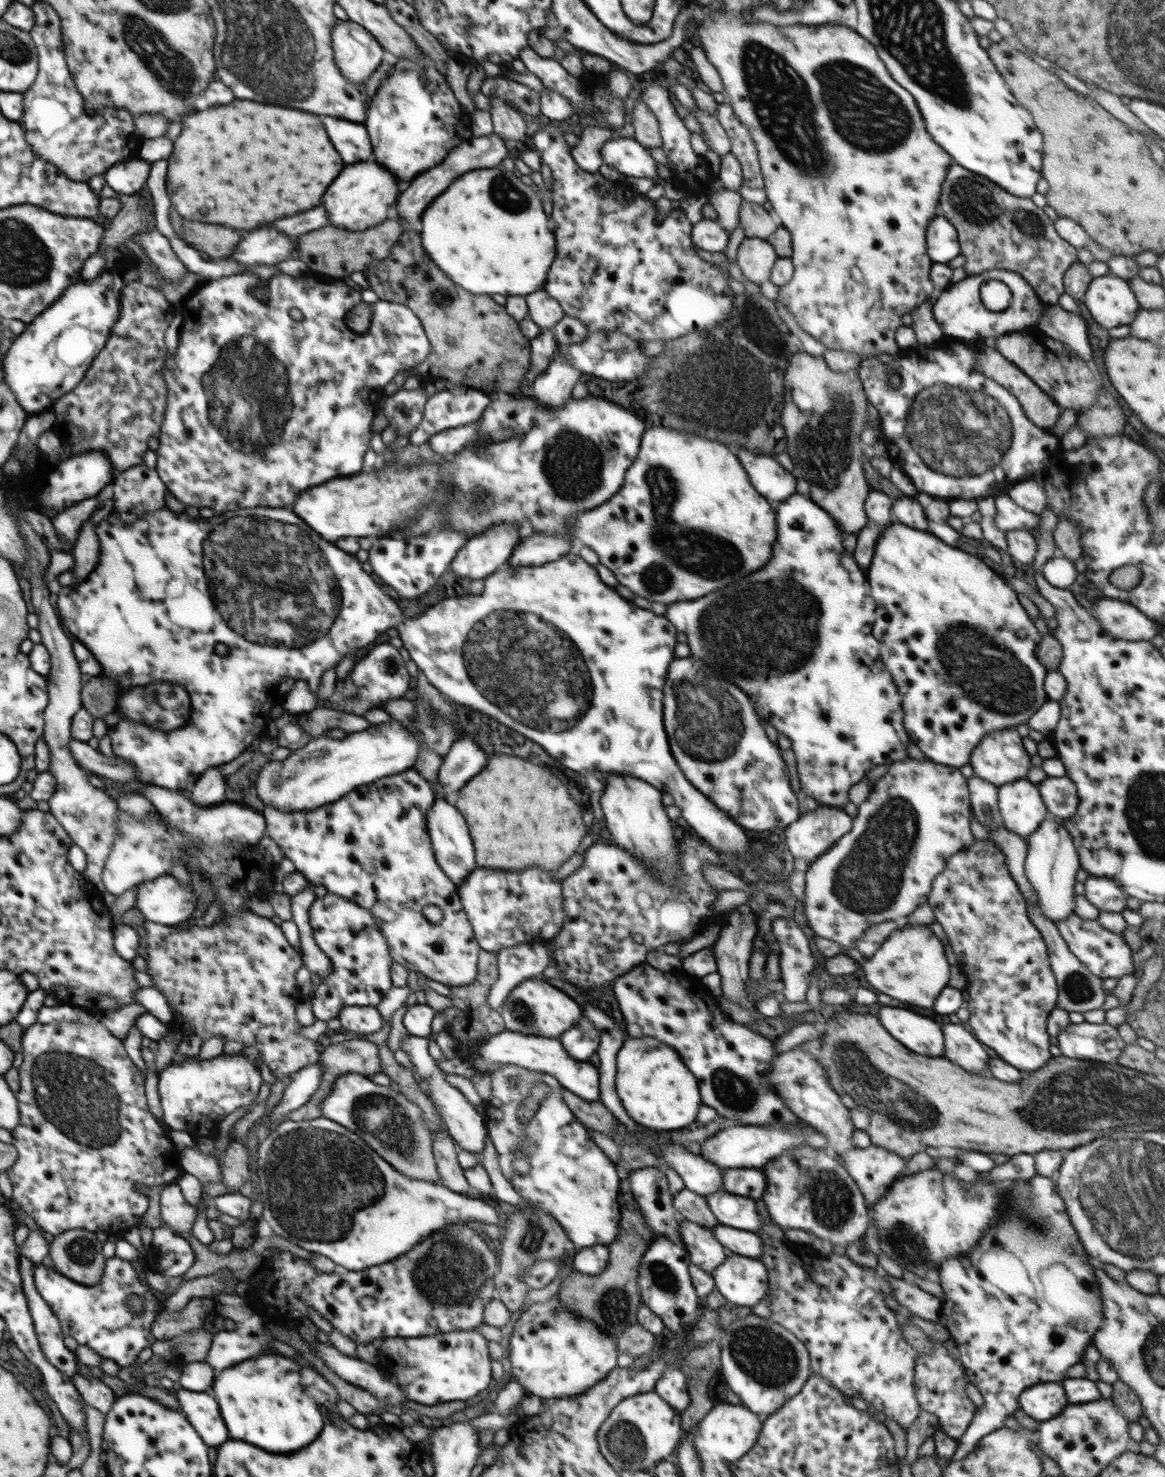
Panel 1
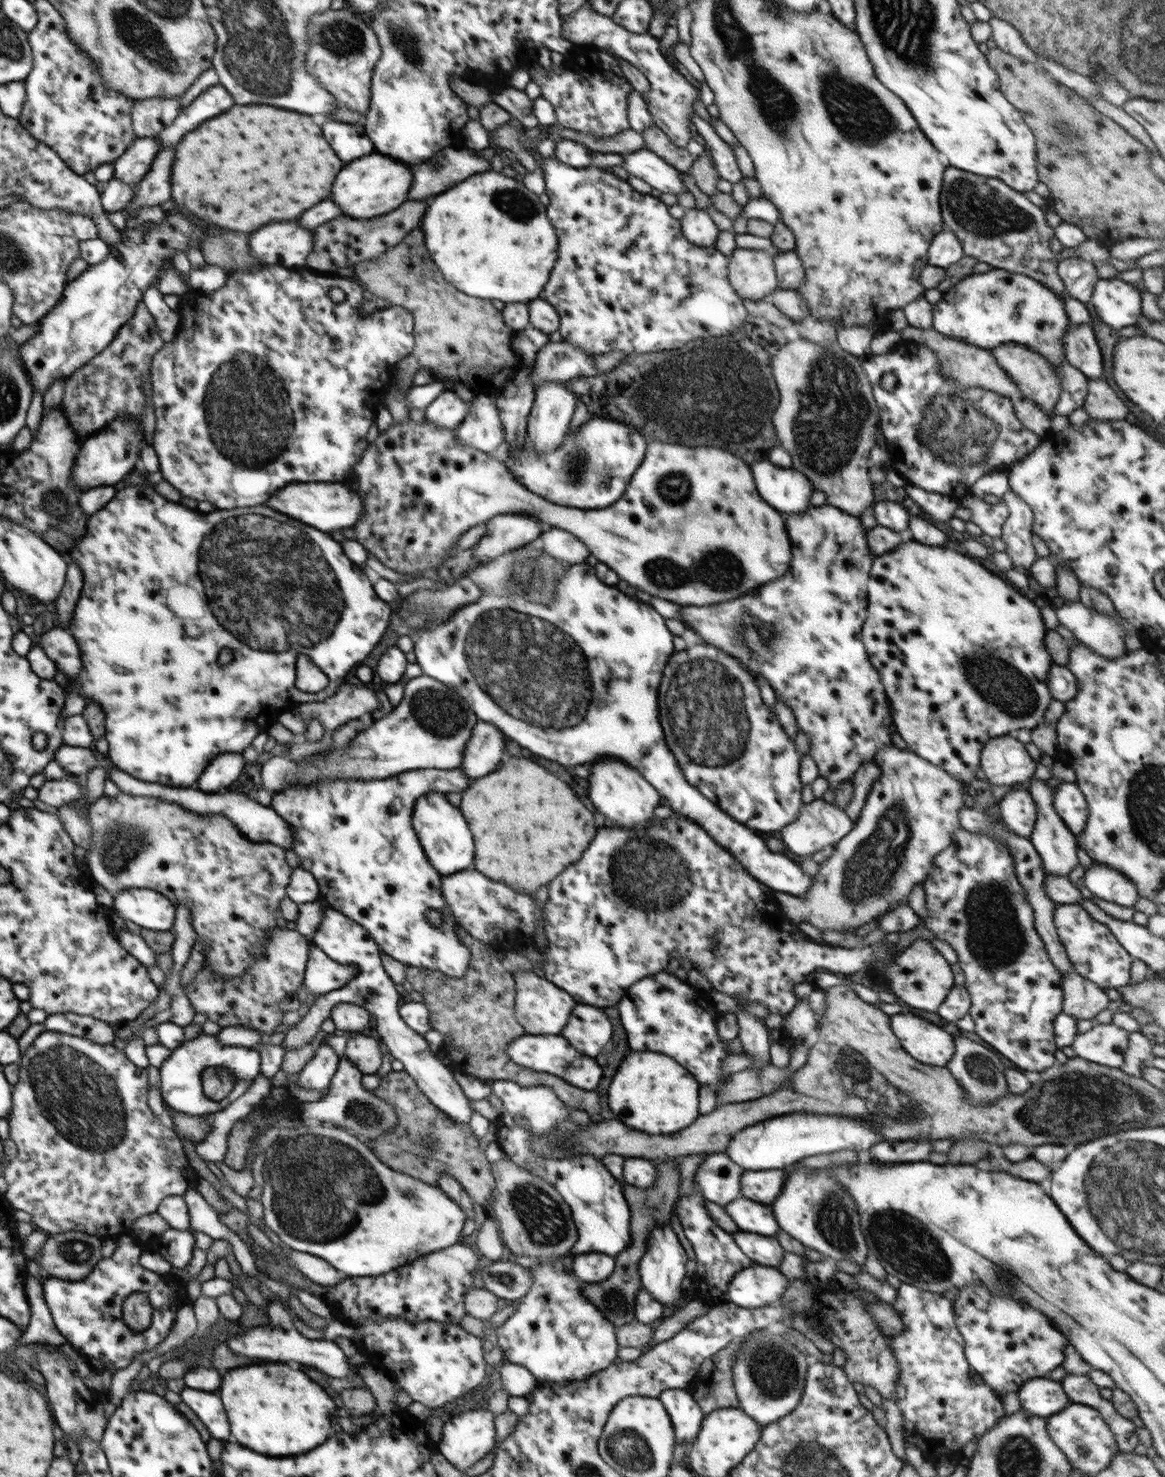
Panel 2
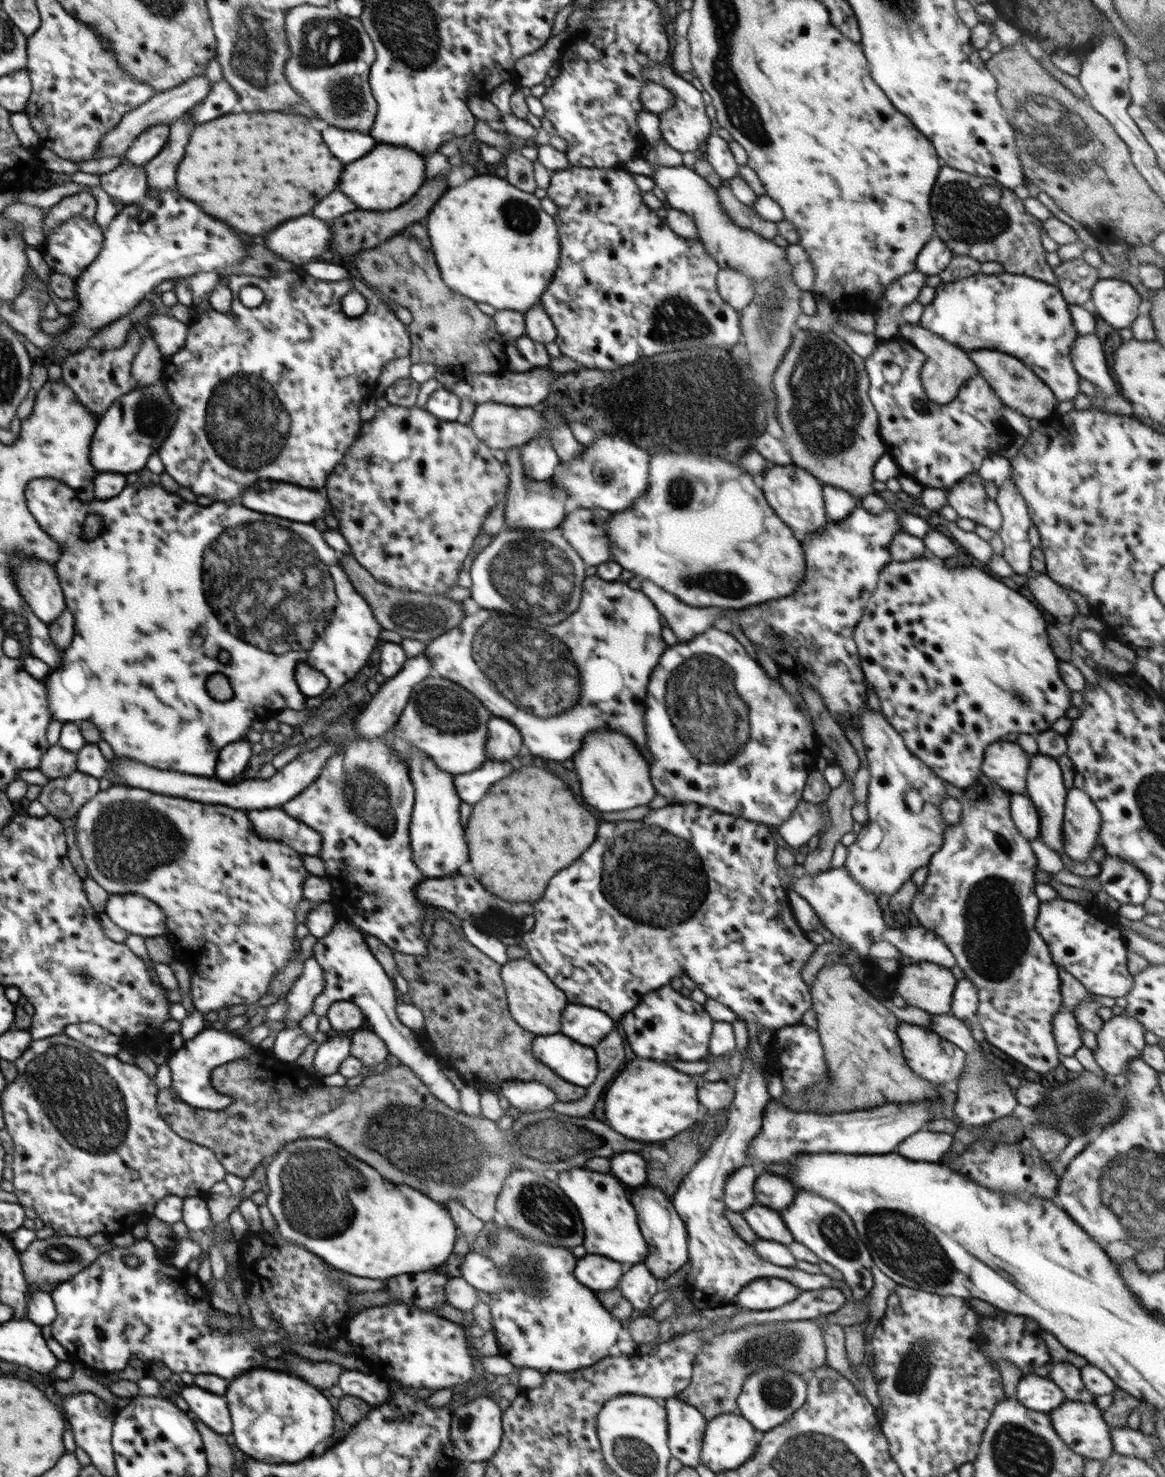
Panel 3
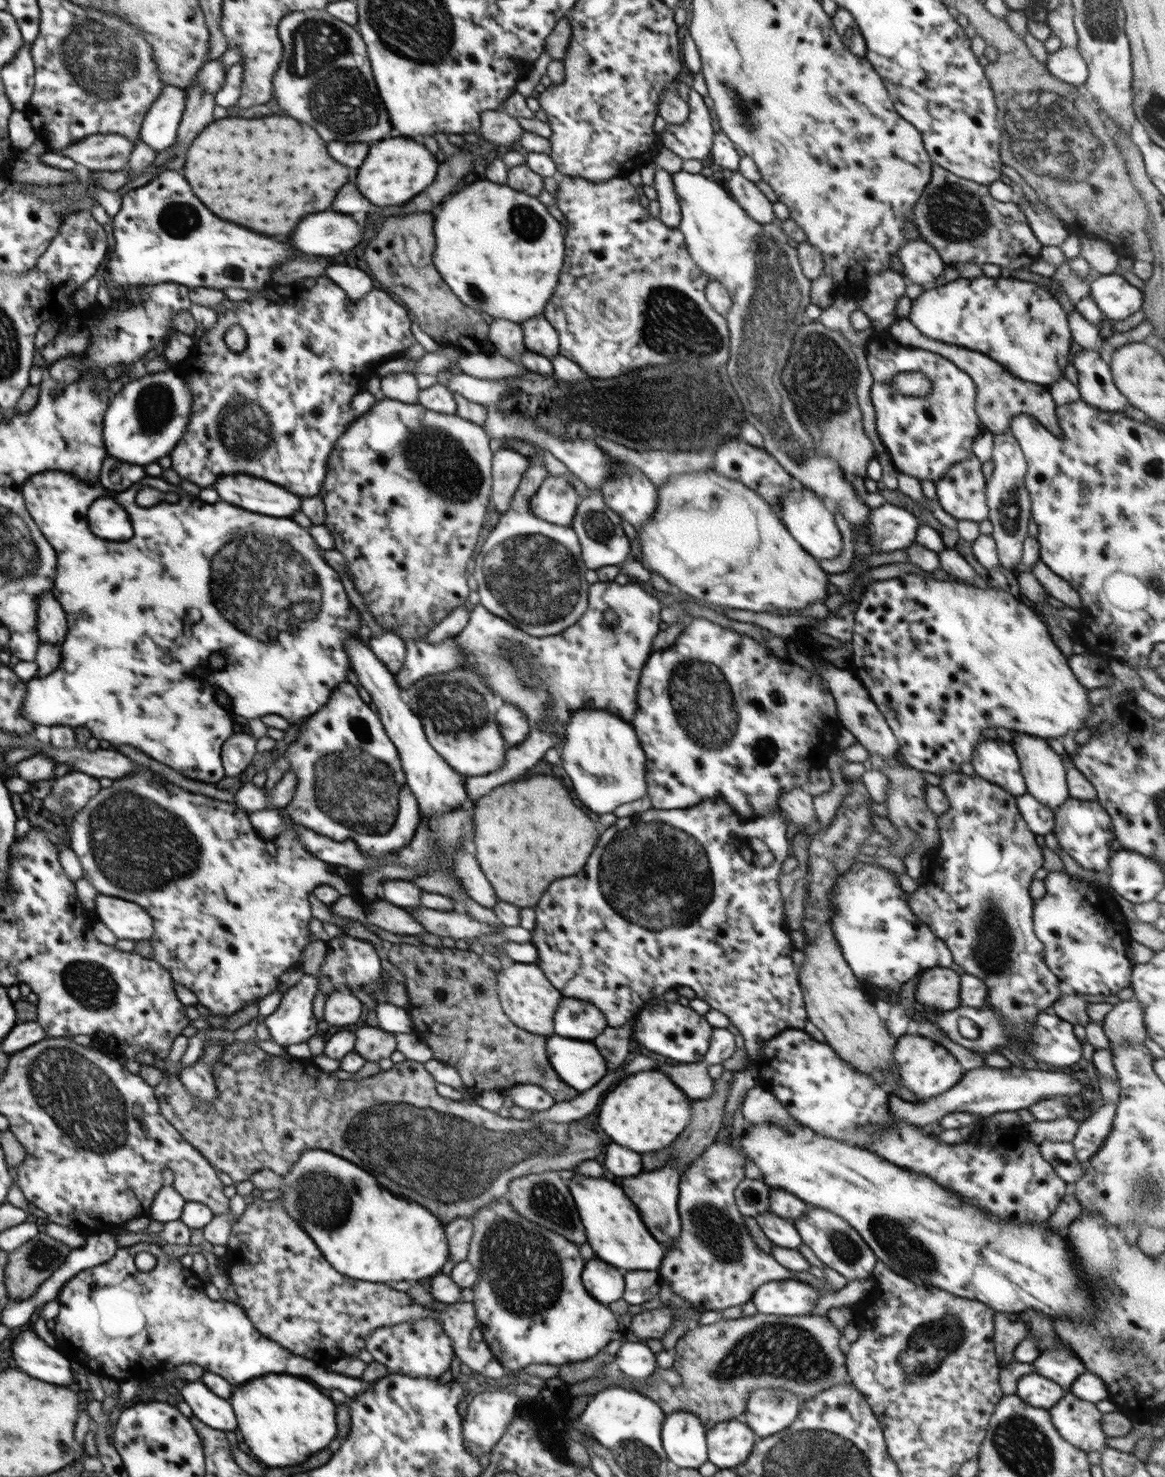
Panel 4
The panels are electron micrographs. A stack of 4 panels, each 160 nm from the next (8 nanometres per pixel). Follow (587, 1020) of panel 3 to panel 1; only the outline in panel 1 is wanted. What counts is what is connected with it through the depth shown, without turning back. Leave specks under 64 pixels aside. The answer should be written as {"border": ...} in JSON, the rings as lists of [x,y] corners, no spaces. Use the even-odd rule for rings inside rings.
{"border":[[[584,1015],[578,1020],[578,1024],[563,1032],[558,1039],[566,1054],[578,1062],[589,1061],[598,1051],[601,1040],[600,1031]]]}

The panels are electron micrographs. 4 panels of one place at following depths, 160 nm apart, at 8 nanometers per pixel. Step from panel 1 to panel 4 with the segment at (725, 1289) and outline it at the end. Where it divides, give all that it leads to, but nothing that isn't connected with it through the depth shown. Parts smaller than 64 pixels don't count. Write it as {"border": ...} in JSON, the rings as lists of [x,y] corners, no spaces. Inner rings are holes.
{"border":[[[792,1278],[772,1280],[759,1286],[750,1301],[763,1315],[804,1316],[817,1306],[821,1293],[812,1285]]]}

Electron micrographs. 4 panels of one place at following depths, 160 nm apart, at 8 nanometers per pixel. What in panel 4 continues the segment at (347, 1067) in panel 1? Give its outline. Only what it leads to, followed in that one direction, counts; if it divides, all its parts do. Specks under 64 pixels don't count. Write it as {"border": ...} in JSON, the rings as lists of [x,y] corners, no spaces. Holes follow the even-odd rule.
{"border":[[[366,1024],[356,1030],[355,1035],[354,1052],[368,1062],[378,1063],[382,1059],[391,1058],[396,1052],[396,1037],[393,1033]]]}

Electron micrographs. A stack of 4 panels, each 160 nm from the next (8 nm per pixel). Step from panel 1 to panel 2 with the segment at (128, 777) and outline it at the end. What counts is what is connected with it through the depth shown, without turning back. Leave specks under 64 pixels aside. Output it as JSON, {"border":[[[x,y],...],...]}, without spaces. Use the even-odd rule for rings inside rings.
{"border":[[[62,745],[55,750],[55,760],[66,772],[77,776],[86,776],[88,772],[99,766],[95,751],[80,746]]]}

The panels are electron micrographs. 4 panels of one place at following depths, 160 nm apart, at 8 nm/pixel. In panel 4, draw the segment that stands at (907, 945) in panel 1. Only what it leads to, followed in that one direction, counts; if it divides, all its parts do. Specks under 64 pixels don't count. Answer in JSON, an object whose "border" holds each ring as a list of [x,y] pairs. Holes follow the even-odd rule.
{"border":[[[932,967],[918,975],[916,1001],[934,1012],[954,1011],[960,1007],[961,976],[950,967]]]}

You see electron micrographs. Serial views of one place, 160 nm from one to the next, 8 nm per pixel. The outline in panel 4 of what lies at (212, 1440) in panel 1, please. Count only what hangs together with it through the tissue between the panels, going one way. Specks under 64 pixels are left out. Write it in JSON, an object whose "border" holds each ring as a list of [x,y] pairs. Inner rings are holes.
{"border":[[[201,1380],[185,1382],[180,1386],[180,1393],[192,1409],[193,1415],[207,1427],[221,1431],[236,1429],[236,1418],[230,1402],[210,1392]]]}

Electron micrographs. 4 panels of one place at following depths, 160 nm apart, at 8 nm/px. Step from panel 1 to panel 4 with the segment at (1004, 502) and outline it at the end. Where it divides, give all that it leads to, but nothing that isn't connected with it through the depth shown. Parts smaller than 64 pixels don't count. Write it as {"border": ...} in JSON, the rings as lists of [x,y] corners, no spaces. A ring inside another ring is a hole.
{"border":[[[970,455],[967,459],[954,463],[943,475],[935,482],[937,492],[936,501],[959,522],[966,520],[976,523],[988,520],[990,510],[987,504],[986,487],[987,482],[982,475],[981,462],[975,455]]]}

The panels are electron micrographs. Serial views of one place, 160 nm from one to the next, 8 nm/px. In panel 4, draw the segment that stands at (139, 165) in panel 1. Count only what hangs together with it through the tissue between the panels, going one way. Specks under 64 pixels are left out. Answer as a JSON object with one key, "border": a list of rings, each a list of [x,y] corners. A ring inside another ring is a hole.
{"border":[[[165,85],[145,114],[140,140],[149,144],[157,154],[177,141],[185,109],[184,92],[176,86]]]}

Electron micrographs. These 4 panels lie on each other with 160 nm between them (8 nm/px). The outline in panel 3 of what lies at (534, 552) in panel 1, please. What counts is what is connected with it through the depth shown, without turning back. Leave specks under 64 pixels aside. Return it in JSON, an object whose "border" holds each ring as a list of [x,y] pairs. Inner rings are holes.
{"border":[[[579,508],[565,516],[560,534],[580,555],[586,566],[600,566],[612,561],[610,540],[604,534],[602,518],[591,510]]]}

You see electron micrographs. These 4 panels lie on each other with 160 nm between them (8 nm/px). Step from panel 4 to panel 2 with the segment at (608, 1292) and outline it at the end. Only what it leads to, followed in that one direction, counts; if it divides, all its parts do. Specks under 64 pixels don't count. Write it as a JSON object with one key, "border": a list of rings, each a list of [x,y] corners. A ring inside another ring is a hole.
{"border":[[[590,1252],[574,1256],[571,1272],[582,1283],[602,1282],[615,1269],[615,1258],[599,1252]]]}

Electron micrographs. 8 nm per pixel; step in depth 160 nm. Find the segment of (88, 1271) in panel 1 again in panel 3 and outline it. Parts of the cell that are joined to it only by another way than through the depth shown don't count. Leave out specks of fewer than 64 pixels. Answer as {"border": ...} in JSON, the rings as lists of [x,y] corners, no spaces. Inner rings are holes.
{"border":[[[53,1234],[51,1237],[38,1237],[28,1245],[26,1250],[19,1253],[19,1257],[28,1286],[52,1286],[53,1283],[61,1283],[77,1272],[84,1270],[84,1268],[88,1268],[92,1262],[98,1259],[102,1250],[110,1250],[110,1248],[96,1248],[84,1237],[65,1237]]]}

